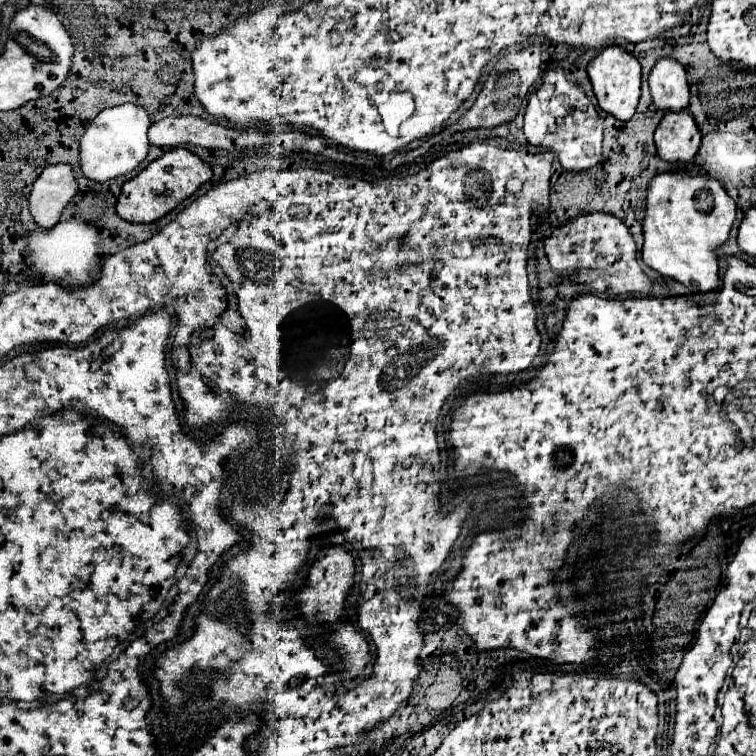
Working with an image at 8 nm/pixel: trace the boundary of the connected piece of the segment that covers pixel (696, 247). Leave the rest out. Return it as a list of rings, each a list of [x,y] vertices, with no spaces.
[[[683,172],[657,174],[647,190],[647,210],[643,220],[645,244],[643,262],[667,274],[683,286],[695,286],[701,294],[719,286],[719,248],[727,242],[737,214],[737,204],[723,186],[707,176],[689,176]]]

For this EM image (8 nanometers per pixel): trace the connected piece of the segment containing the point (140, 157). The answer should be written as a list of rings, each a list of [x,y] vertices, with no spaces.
[[[121,104],[113,108],[101,110],[95,120],[87,126],[79,146],[79,162],[81,162],[81,172],[85,178],[95,180],[95,182],[107,182],[119,176],[129,174],[135,170],[147,156],[147,128],[151,126],[151,118],[147,110],[141,106],[131,106],[131,104]]]

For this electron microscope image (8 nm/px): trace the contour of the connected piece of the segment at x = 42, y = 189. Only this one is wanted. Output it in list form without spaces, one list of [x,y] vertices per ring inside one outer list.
[[[53,164],[41,172],[29,194],[29,212],[39,228],[53,228],[63,208],[77,194],[77,182],[69,164]]]

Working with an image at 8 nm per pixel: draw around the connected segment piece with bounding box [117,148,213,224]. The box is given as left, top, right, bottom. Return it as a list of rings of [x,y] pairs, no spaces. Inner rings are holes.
[[[185,148],[169,150],[161,158],[153,160],[141,174],[123,184],[117,200],[117,214],[127,222],[155,222],[175,210],[183,200],[193,196],[201,184],[211,180],[211,176],[213,172],[209,164],[205,164],[197,154]]]

